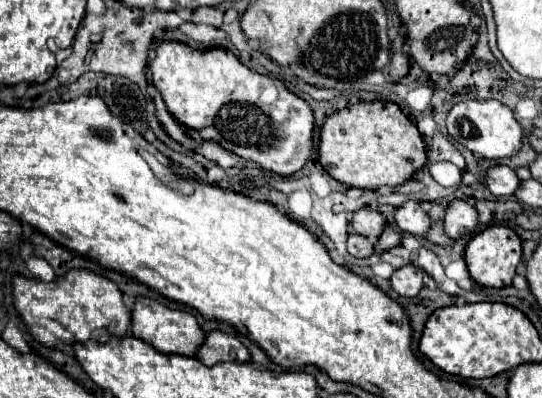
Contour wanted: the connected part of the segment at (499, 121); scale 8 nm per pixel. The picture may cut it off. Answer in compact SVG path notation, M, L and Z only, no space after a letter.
M461 100L447 116L449 134L481 158L509 158L523 148L525 128L515 120L509 106L499 100Z

